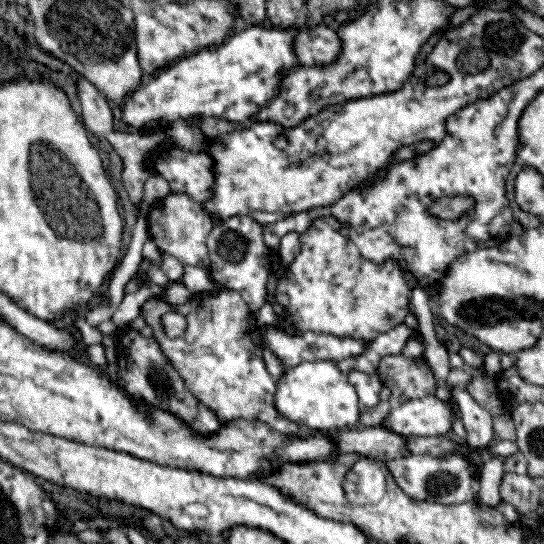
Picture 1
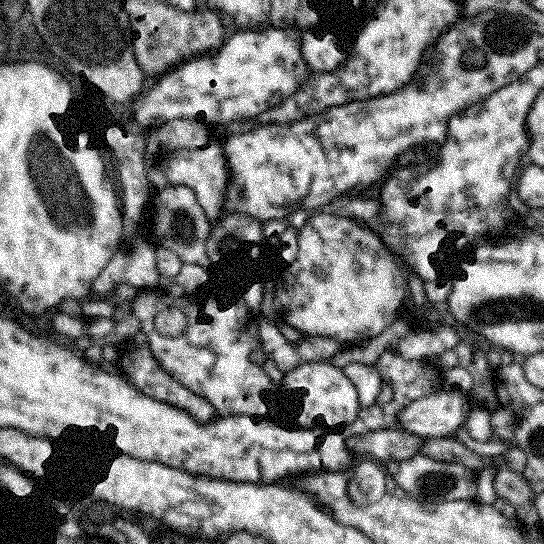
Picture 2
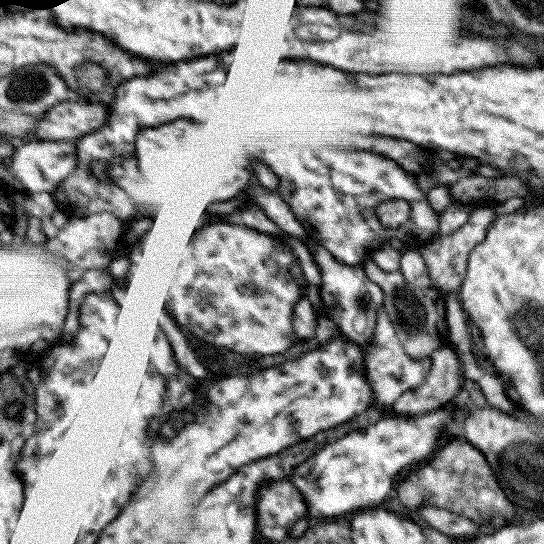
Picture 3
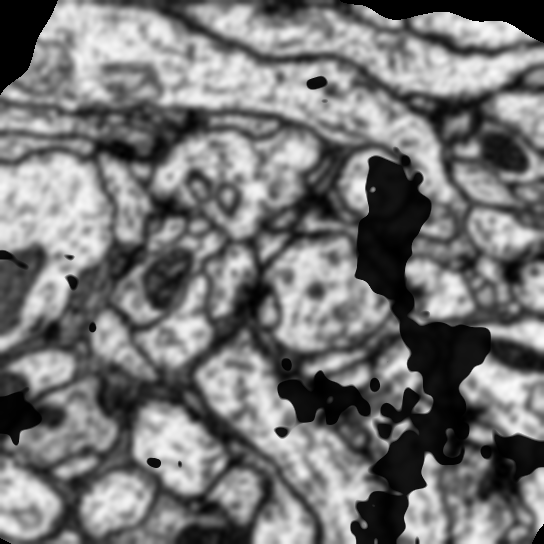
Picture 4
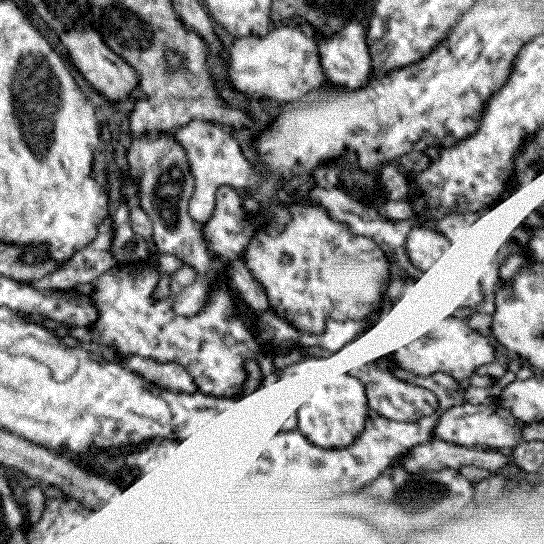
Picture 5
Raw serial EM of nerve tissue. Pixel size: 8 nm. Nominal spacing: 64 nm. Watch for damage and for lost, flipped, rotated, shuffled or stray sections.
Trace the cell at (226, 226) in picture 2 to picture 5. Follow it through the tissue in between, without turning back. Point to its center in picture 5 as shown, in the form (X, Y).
(230, 227)

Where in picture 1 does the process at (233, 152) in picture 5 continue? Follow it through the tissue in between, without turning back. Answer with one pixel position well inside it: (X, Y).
(194, 172)

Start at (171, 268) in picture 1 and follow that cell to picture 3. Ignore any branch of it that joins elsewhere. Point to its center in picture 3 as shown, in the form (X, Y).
(414, 268)

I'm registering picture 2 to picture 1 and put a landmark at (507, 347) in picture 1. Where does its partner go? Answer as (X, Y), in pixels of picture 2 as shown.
(507, 347)

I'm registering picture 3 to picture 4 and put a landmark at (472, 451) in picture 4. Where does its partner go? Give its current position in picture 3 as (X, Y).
(12, 389)

